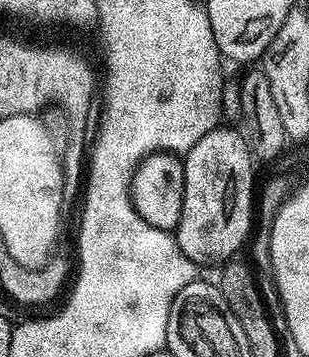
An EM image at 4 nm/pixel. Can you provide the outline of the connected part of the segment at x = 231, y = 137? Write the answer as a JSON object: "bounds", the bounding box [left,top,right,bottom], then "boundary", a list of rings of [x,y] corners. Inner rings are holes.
{"bounds":[175,125,255,265],"boundary":[[[219,125],[211,133],[199,137],[191,150],[184,152],[185,188],[183,189],[183,213],[175,228],[179,249],[195,265],[201,263],[224,264],[232,260],[241,246],[246,246],[255,223],[255,187],[253,191],[254,152],[240,130],[232,131],[229,125]]]}

